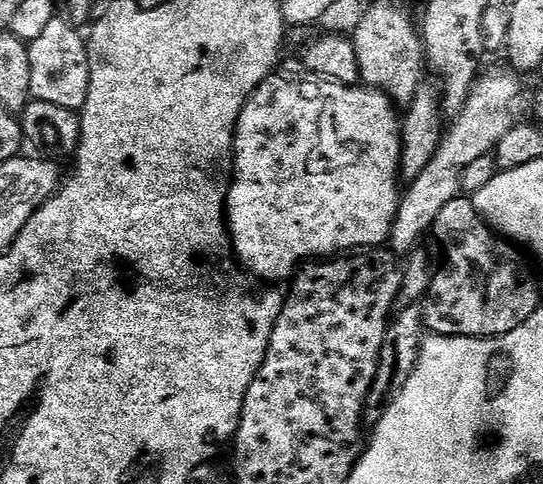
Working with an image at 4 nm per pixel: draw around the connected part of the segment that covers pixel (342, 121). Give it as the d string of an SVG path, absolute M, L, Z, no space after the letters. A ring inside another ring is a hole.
M273 74L268 76L265 80L256 87L256 92L246 102L246 106L242 110L242 114L238 118L236 123L236 139L234 141L234 175L232 178L232 187L228 189L228 203L226 205L226 219L228 222L228 231L232 237L232 247L235 255L238 257L241 265L253 277L259 278L264 282L280 282L283 276L291 277L294 269L301 262L312 262L317 258L336 258L341 254L352 254L357 250L371 250L379 248L388 244L388 235L392 232L392 223L396 217L396 211L400 205L400 197L402 195L402 179L400 176L400 137L401 137L401 117L397 114L397 105L392 103L392 99L385 94L385 92L379 92L376 88L370 88L367 86L353 86L348 82L337 82L334 80L326 80L323 78L316 78L317 80L296 80L293 84L287 84L284 80L279 80L279 75Z

